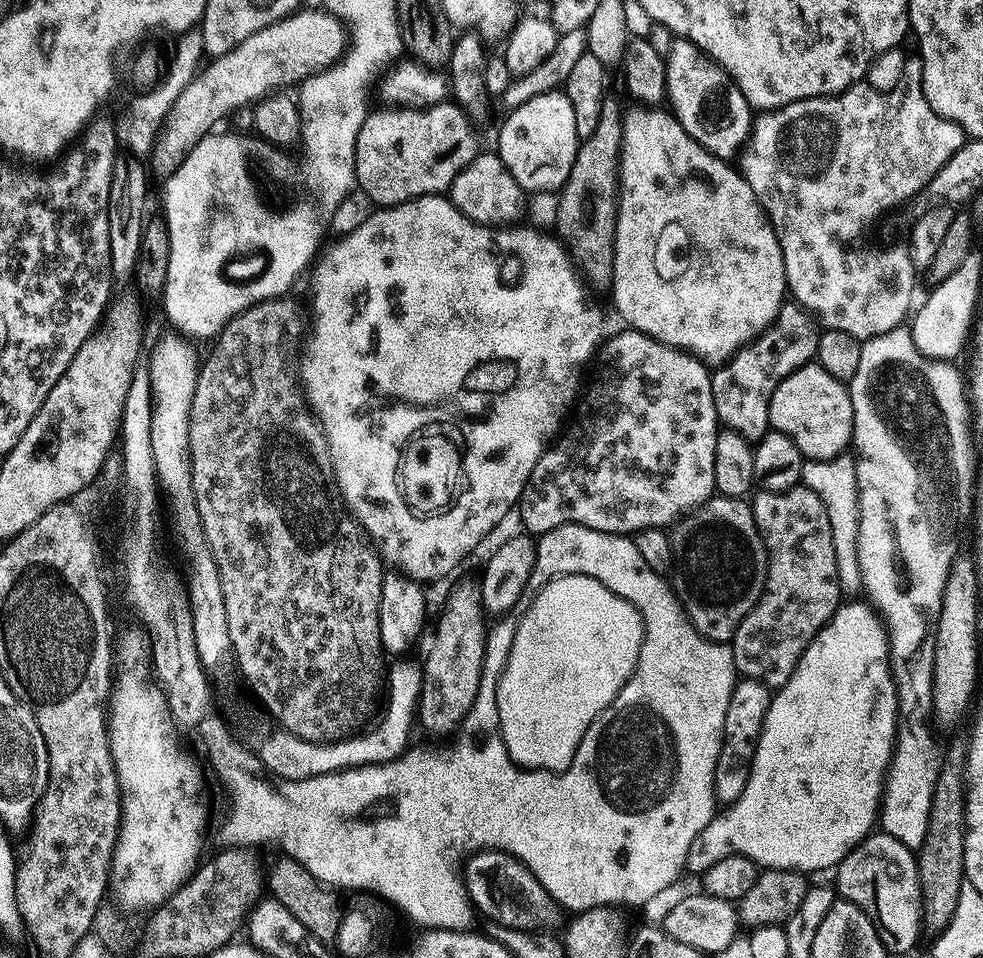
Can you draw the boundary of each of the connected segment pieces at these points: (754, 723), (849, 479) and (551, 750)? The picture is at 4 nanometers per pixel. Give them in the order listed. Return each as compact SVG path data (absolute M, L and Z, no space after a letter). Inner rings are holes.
M737 679L734 690L730 694L730 706L726 706L726 710L722 713L720 751L715 753L712 766L712 791L717 801L737 800L742 790L746 788L760 731L763 730L766 722L766 710L770 706L773 695L773 689L763 684L761 680Z
M841 454L832 460L805 460L802 484L803 487L814 490L814 494L818 494L818 498L822 498L826 506L826 514L830 518L830 538L834 538L834 558L838 566L841 597L859 597L864 583L858 566L859 492L856 486L856 466L853 457Z
M558 576L535 593L531 599L532 605L525 610L524 617L518 622L515 621L508 661L500 672L499 683L495 686L495 699L501 723L512 722L515 718L518 722L516 730L504 728L499 733L501 738L504 739L508 757L512 759L513 764L525 770L543 770L545 773L555 774L563 772L572 761L572 755L576 753L578 746L584 742L584 735L590 726L590 722L594 722L594 718L598 714L602 714L602 710L606 710L606 706L610 706L612 699L624 689L624 683L632 679L632 672L640 662L640 647L644 641L644 619L641 618L640 612L632 605L630 600L618 598L616 592L612 592L608 587L602 586L602 582L598 582L589 576Z

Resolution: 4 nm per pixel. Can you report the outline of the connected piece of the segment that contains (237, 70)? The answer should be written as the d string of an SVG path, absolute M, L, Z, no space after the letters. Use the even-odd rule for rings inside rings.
M297 10L283 20L258 30L258 34L250 34L246 42L242 42L222 57L224 84L228 87L228 104L232 110L257 101L265 93L271 94L287 89L287 84L299 85L306 77L332 67L344 55L344 25L327 10L304 11ZM248 102L249 104L246 104Z

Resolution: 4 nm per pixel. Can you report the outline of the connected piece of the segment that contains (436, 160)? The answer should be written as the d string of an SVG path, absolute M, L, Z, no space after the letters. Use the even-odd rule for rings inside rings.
M452 102L422 108L384 106L381 112L369 111L359 121L356 143L356 188L364 191L376 206L404 204L419 196L438 196L451 189L454 178L474 155L472 136L468 133L469 119Z

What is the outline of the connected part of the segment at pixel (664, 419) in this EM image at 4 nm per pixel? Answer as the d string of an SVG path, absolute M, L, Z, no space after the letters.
M623 331L617 336L610 337L608 341L605 339L595 353L594 363L591 365L591 368L593 367L592 381L589 384L587 381L582 392L582 399L579 401L584 405L584 420L580 420L580 424L574 424L576 428L573 428L569 423L563 435L549 447L547 452L542 454L542 458L538 458L532 476L524 487L524 493L520 495L518 513L520 512L521 522L529 528L525 528L529 533L543 534L560 528L563 524L580 524L583 528L606 532L610 536L628 536L629 534L644 532L648 528L667 529L668 524L674 523L675 520L677 522L683 521L685 517L695 512L701 504L712 499L716 492L714 446L716 445L718 431L718 401L712 393L714 377L708 373L711 372L709 365L686 352L681 352L679 349L659 344L657 340L652 340L641 332Z

